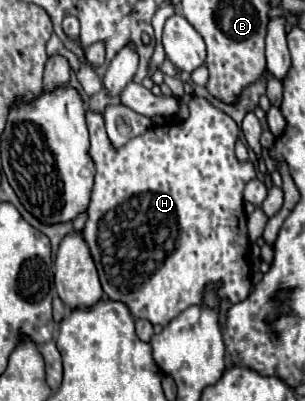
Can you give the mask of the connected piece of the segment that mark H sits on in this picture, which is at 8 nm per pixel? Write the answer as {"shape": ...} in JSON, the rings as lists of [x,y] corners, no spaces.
{"shape":[[[192,98],[192,108],[190,108],[190,116],[188,120],[180,120],[180,122],[170,122],[164,126],[150,126],[144,134],[132,138],[128,144],[114,148],[106,128],[104,128],[104,118],[98,112],[86,110],[86,126],[90,132],[90,156],[96,162],[96,170],[98,170],[98,178],[94,180],[94,188],[92,188],[92,200],[90,200],[90,208],[88,208],[88,220],[86,226],[82,230],[82,238],[86,240],[92,260],[98,268],[98,276],[100,276],[100,284],[104,294],[110,300],[116,302],[124,302],[130,310],[130,314],[134,318],[142,318],[152,322],[154,326],[168,326],[180,312],[184,312],[190,306],[198,306],[204,302],[204,294],[208,290],[208,284],[220,284],[216,288],[216,296],[218,298],[236,298],[244,300],[250,292],[250,262],[248,262],[248,232],[246,232],[246,214],[244,214],[244,198],[242,198],[242,190],[246,186],[248,180],[256,178],[254,166],[250,162],[238,162],[234,156],[234,144],[238,140],[240,128],[236,126],[236,122],[226,116],[222,110],[216,110],[208,100],[204,98]]]}

